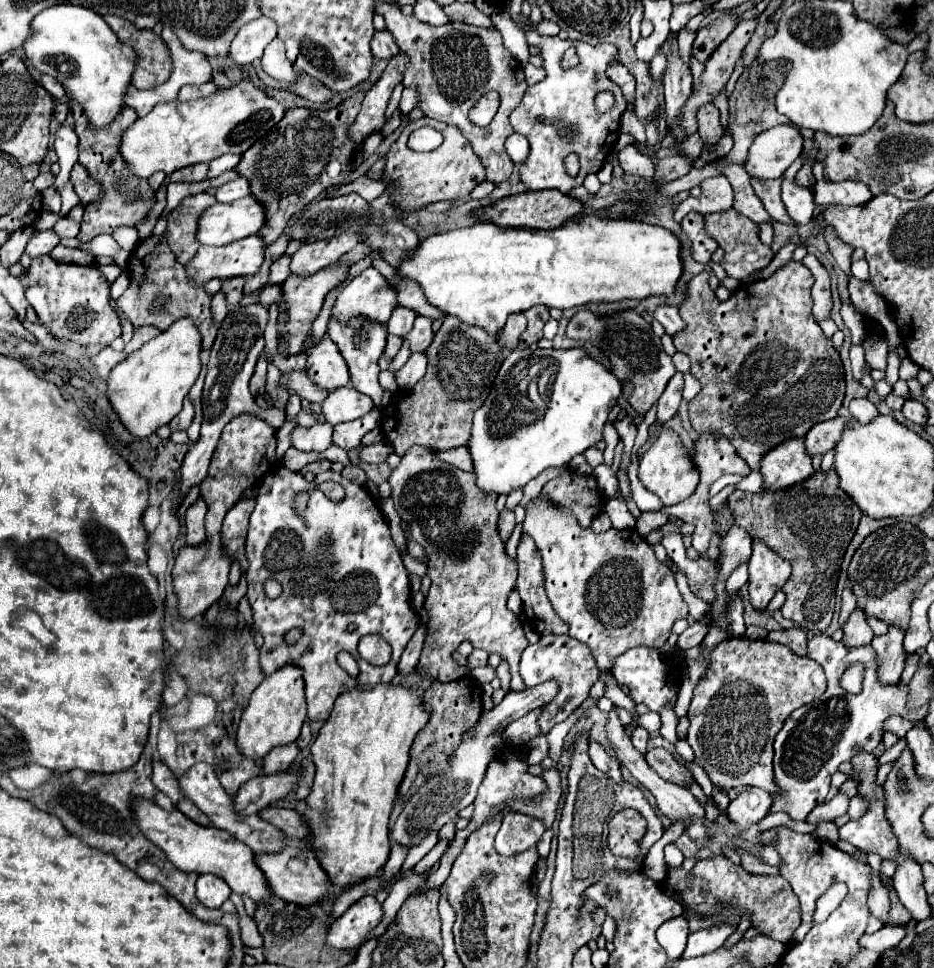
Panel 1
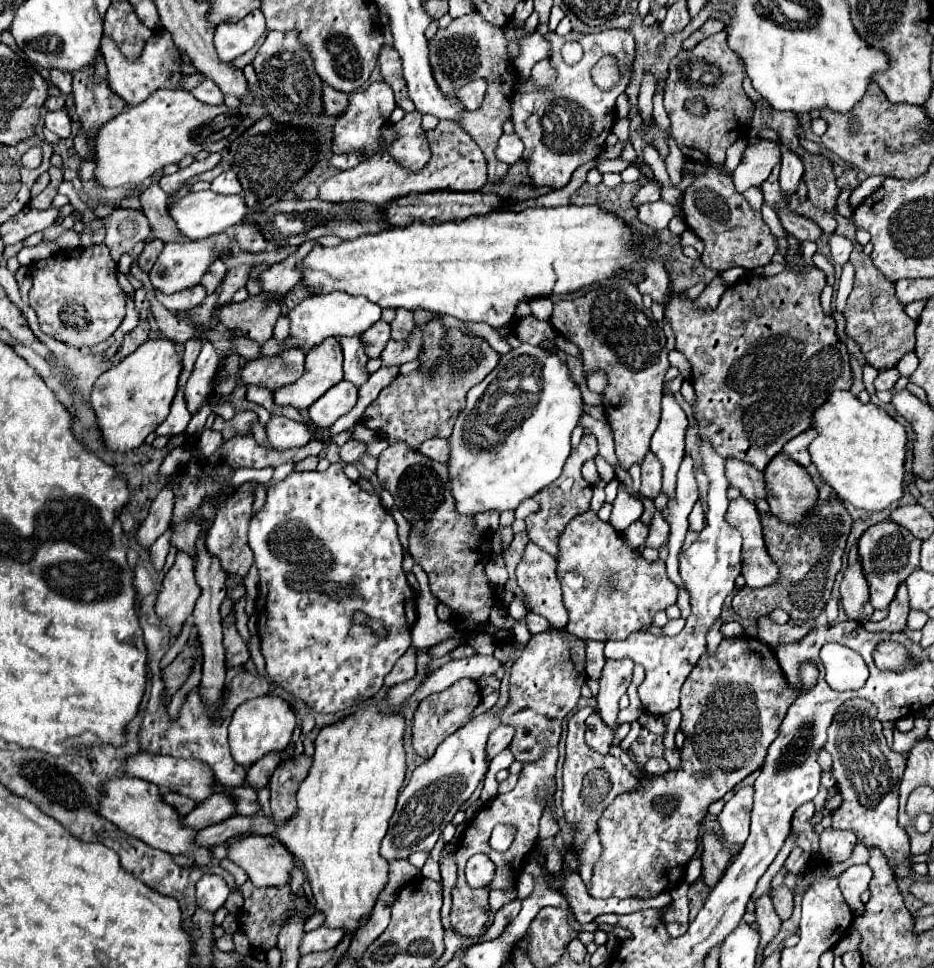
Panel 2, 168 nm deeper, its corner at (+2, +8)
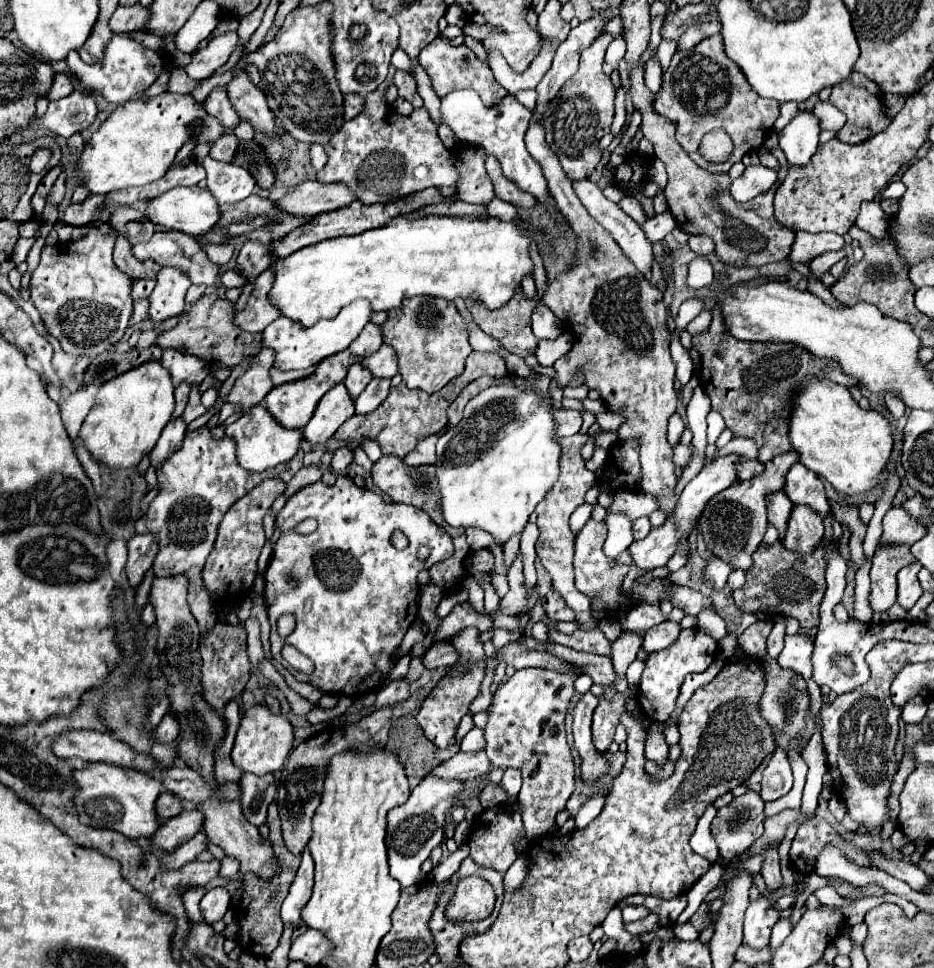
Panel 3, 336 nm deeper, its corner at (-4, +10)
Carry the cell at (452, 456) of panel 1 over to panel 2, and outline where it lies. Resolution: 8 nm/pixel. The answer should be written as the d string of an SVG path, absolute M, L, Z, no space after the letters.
M439 437L425 441L417 451L419 451L421 455L425 455L425 457L429 457L429 459L433 459L433 461L441 461L441 463L445 463L447 457L449 457L447 441L445 441L445 439L439 439Z

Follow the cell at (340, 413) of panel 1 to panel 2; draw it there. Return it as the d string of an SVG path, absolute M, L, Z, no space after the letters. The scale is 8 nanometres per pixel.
M341 381L309 407L309 417L315 427L329 429L341 415L345 415L355 405L355 401L357 387L349 385L347 381Z

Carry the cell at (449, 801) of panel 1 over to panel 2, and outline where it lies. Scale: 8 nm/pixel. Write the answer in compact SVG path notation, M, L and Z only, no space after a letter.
M501 709L499 713L481 713L479 717L475 717L473 721L469 721L467 725L463 725L457 733L453 733L451 737L447 737L435 751L433 757L425 759L419 767L415 767L407 787L403 789L403 793L399 795L399 801L397 801L397 809L389 821L389 829L387 829L387 835L381 843L381 857L387 859L387 861L395 861L395 859L407 859L411 853L415 851L431 851L437 843L437 839L441 837L445 825L453 819L453 815L459 811L459 807L473 795L473 791L477 789L479 781L483 779L483 775L487 773L487 759L485 759L485 741L489 737L489 733L493 729L499 727L499 721L497 717L501 715Z

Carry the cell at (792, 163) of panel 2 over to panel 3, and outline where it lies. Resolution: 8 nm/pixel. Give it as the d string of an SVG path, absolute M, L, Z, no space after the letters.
M807 111L799 115L779 133L779 147L783 149L789 165L803 167L811 161L819 145L819 121Z

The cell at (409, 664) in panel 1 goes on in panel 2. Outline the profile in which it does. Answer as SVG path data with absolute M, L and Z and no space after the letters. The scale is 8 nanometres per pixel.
M409 647L403 657L395 663L395 667L391 669L391 673L385 677L385 687L393 687L397 683L403 683L403 681L409 681L415 677L415 649Z

